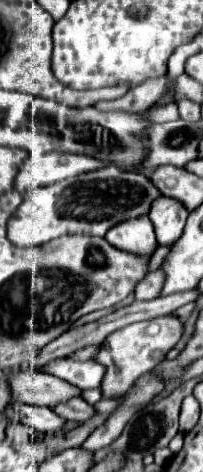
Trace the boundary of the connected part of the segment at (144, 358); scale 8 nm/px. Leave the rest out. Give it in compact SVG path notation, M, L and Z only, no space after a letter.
M174 314L134 322L134 324L128 324L120 330L112 332L102 342L102 350L94 358L96 362L106 364L106 380L102 382L102 388L100 388L102 396L104 398L122 398L130 390L134 380L137 380L138 376L142 376L142 374L152 372L166 358L166 354L178 344L178 340L182 336L184 336L184 324Z

